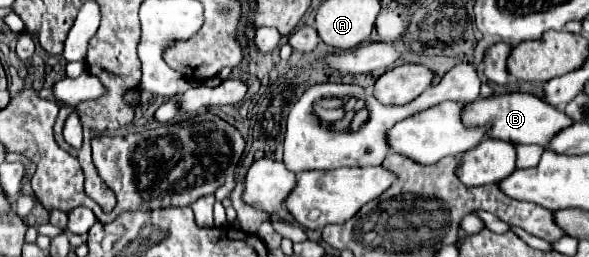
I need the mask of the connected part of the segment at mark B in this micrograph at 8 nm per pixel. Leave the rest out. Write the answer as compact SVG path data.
M505 93L505 95L493 95L489 99L481 99L477 103L469 103L463 111L465 125L485 125L491 123L489 137L511 141L515 145L519 143L535 143L541 147L547 147L551 137L555 137L561 129L571 127L571 117L565 115L565 111L559 111L551 105L547 105L543 99L533 97L529 93Z

